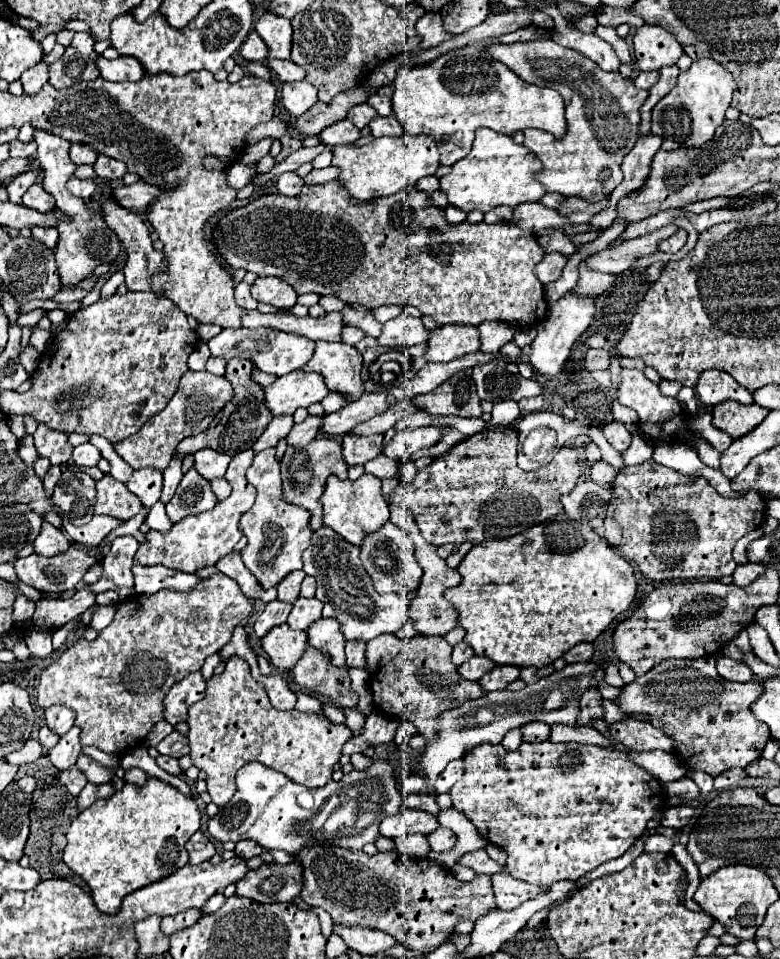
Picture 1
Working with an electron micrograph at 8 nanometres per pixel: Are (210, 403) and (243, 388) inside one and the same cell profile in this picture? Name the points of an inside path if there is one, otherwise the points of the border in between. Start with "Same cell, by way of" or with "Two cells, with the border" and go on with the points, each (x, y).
Two cells, with the border (206, 431), (210, 424), (213, 423), (213, 419), (222, 411), (222, 408), (226, 407), (226, 404), (229, 403), (234, 395), (232, 384), (224, 375)

